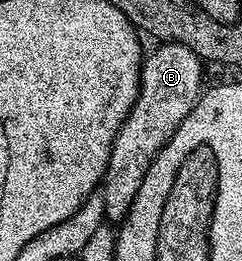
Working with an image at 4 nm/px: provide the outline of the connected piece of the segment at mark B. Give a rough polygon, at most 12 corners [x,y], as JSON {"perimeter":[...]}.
{"perimeter":[[178,42],[141,63],[115,136],[105,217],[127,216],[151,160],[203,93],[202,59]]}

